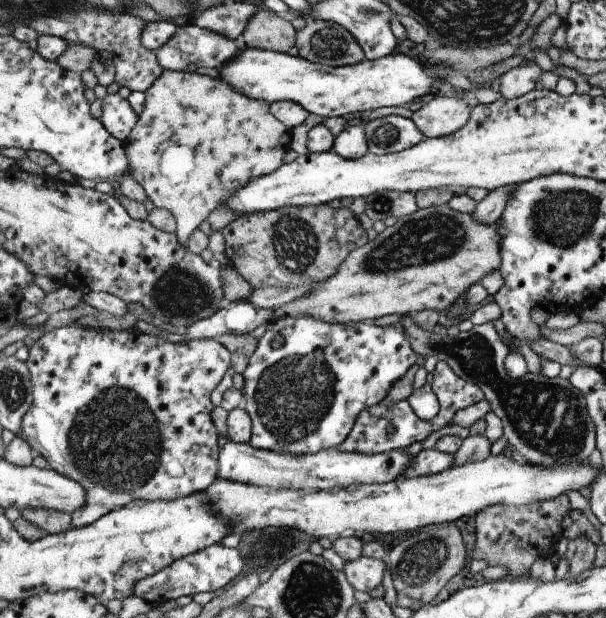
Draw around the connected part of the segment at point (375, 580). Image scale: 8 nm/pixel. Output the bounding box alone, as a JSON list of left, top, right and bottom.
[344,555,389,593]

